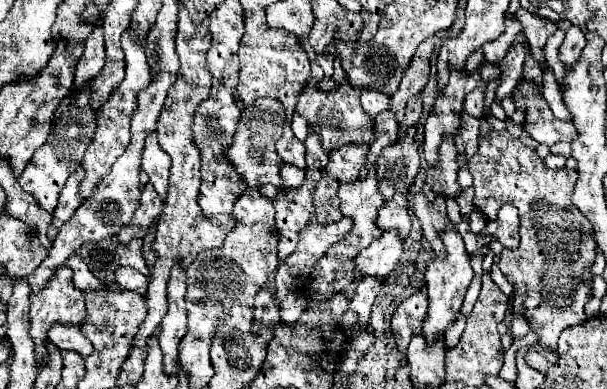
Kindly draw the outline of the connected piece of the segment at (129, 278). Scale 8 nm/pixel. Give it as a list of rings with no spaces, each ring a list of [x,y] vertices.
[[[119,268],[115,274],[115,282],[123,290],[131,290],[131,292],[139,292],[139,294],[145,294],[145,288],[147,288],[147,278],[141,276],[141,272],[137,272],[133,268]]]

